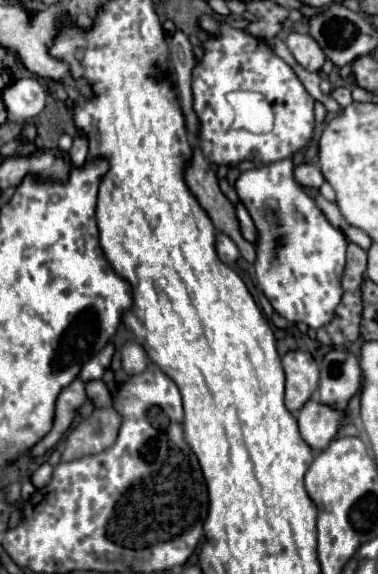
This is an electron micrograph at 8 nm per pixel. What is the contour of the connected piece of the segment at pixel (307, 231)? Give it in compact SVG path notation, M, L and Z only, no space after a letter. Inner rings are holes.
M293 159L243 171L235 181L235 189L237 195L241 189L241 203L253 217L259 233L255 259L259 289L287 321L301 321L313 329L327 325L343 297L341 273L347 249L345 235L325 219L315 201L293 181ZM269 197L279 201L279 215L273 215L265 207Z

